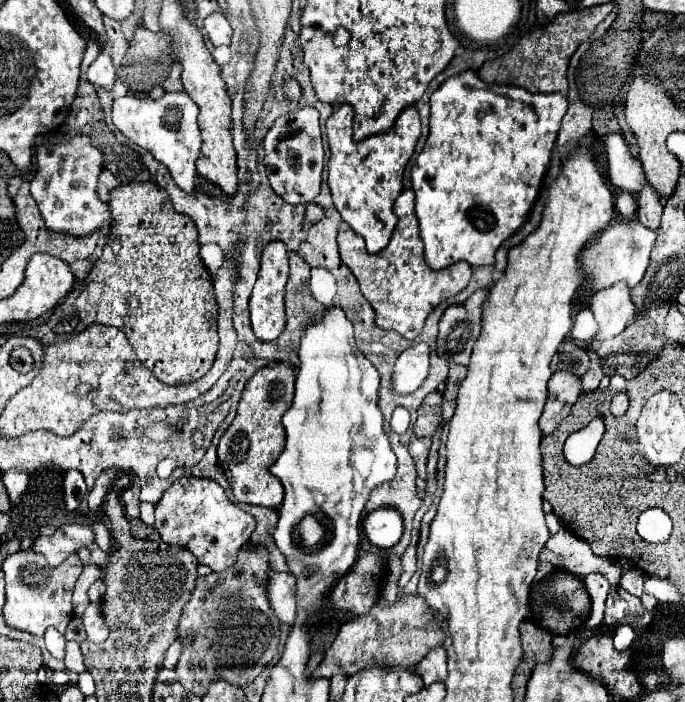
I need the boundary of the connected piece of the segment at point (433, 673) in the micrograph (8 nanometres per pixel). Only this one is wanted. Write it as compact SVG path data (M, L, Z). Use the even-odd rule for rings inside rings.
M445 648L429 650L429 654L415 666L415 672L421 676L425 686L433 682L445 682L447 678L447 652Z

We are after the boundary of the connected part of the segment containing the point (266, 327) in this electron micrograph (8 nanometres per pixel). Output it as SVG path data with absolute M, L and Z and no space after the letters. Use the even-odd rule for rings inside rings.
M269 242L261 256L261 270L259 278L255 282L251 300L249 300L249 312L251 312L251 324L257 340L271 342L275 340L283 328L285 328L285 302L283 302L283 290L287 284L289 274L289 260L287 260L287 248L283 242Z

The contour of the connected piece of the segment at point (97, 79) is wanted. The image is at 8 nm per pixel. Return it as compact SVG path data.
M105 50L99 52L99 56L93 60L93 64L89 66L87 70L87 80L95 86L101 86L101 88L111 88L113 82L115 82L115 68L113 68L113 62L109 58L109 54Z

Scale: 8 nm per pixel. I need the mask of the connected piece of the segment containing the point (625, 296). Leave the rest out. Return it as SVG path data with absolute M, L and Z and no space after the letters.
M611 286L595 292L589 300L589 310L595 314L599 332L595 340L607 340L621 334L635 316L635 306L627 286Z

